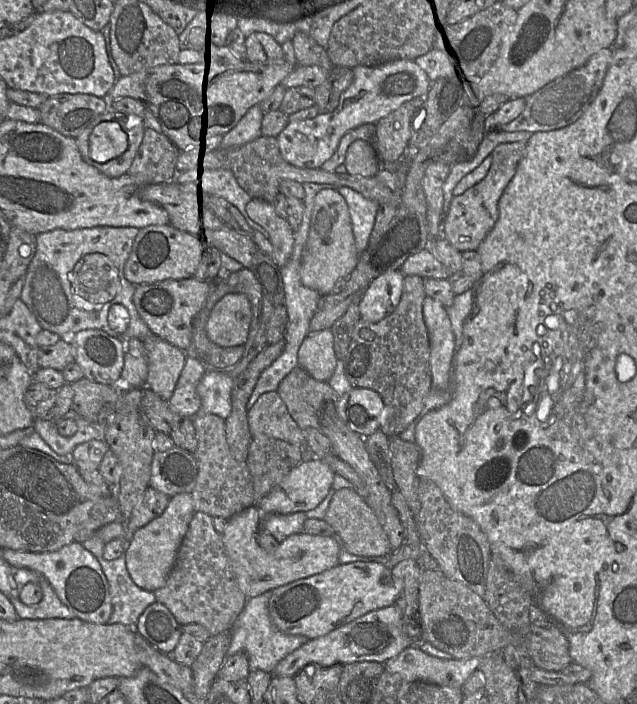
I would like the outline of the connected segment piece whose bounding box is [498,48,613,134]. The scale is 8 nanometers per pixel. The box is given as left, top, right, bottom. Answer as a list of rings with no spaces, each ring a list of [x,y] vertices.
[[[602,49],[585,65],[551,81],[528,96],[522,113],[511,122],[499,126],[498,129],[506,132],[527,131],[532,134],[564,128],[574,123],[597,96],[612,59],[612,49]]]

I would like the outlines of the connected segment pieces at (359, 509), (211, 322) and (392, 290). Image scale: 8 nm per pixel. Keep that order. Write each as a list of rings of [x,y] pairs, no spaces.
[[[353,487],[335,491],[324,520],[333,528],[340,537],[344,548],[351,554],[375,557],[388,556],[392,551],[389,539],[376,515]]]
[[[228,294],[213,307],[206,324],[207,336],[221,347],[244,346],[253,318],[251,299],[245,294]]]
[[[400,270],[387,272],[372,280],[359,300],[360,318],[375,323],[390,315],[400,301],[403,281]]]

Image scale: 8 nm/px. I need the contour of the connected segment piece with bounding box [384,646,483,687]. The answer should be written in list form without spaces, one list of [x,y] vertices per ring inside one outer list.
[[[410,646],[384,663],[384,671],[399,674],[408,681],[423,681],[439,686],[462,687],[476,671],[483,657],[440,659]]]

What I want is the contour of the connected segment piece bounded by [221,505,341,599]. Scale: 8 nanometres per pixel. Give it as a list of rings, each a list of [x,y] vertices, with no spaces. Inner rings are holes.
[[[252,505],[228,519],[221,534],[236,582],[247,599],[298,579],[321,573],[339,564],[341,544],[332,536],[295,533],[280,542],[276,550],[265,551],[256,541],[262,518],[263,514],[258,507]]]

